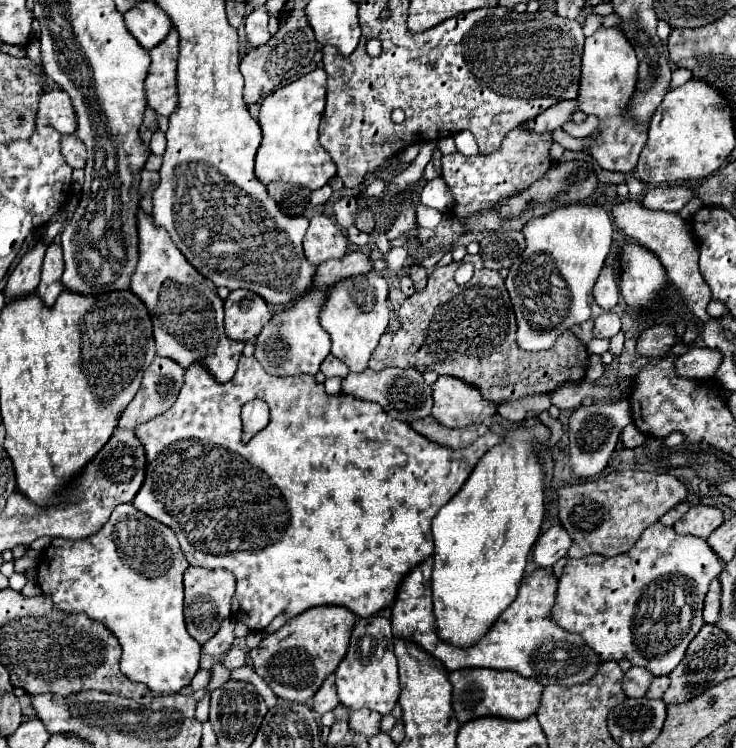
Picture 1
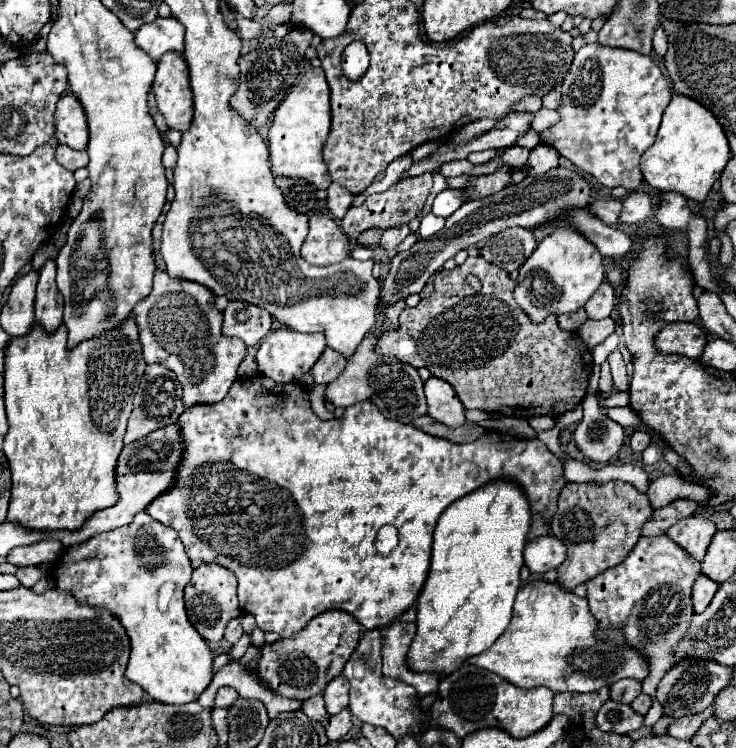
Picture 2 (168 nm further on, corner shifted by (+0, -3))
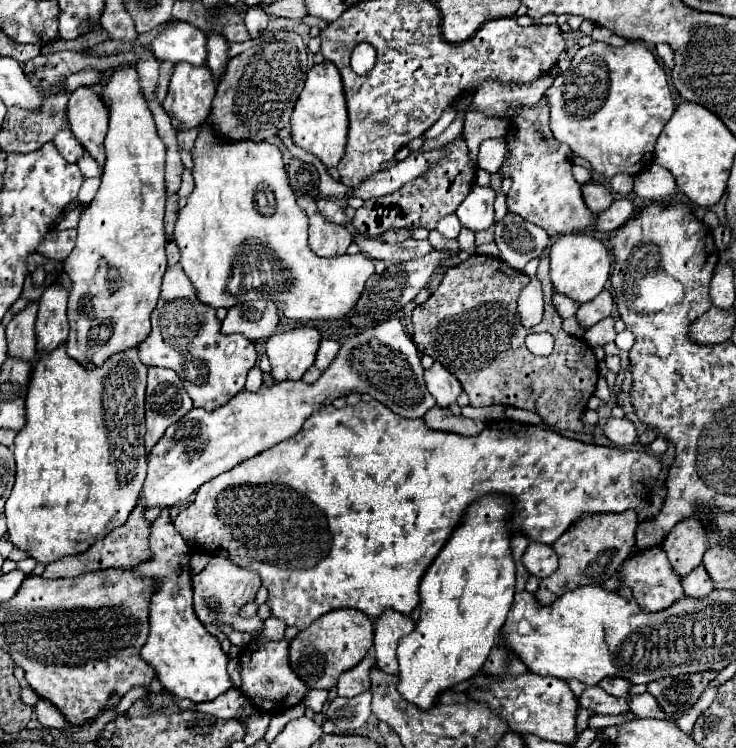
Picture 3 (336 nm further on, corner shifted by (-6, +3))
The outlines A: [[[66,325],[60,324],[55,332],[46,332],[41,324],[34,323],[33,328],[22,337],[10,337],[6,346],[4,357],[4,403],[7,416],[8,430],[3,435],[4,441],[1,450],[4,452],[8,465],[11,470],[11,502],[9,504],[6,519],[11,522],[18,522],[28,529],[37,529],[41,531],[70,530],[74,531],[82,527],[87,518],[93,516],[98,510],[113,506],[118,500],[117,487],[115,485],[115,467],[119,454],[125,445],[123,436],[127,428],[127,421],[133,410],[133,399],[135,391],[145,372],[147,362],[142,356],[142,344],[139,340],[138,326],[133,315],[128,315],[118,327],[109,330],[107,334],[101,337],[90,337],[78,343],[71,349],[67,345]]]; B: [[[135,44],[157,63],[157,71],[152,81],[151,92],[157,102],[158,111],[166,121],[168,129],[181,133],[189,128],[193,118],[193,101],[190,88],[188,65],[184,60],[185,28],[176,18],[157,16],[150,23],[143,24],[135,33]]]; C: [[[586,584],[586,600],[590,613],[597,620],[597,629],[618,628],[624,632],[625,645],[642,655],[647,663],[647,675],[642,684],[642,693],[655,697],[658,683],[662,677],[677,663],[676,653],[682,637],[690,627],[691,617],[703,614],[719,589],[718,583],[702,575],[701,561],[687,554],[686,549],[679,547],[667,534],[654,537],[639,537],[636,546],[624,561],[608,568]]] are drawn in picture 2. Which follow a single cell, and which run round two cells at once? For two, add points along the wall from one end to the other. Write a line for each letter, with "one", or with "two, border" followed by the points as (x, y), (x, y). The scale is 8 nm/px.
A: one
B: two, border (182, 53), (169, 50), (157, 63)
C: two, border (701, 574), (693, 582), (691, 589), (691, 603), (694, 612)

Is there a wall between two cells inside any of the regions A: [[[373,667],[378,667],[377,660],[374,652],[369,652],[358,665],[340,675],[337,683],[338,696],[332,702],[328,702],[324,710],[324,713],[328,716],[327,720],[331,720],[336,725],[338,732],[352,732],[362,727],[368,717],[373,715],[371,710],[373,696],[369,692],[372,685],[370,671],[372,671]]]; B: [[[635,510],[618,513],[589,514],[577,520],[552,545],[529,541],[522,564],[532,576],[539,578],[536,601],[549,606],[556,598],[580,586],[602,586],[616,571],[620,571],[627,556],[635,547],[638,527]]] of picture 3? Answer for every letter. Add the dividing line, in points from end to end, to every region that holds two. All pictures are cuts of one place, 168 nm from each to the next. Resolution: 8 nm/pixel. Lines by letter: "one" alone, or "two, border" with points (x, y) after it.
A: two, border (368, 691), (362, 691), (353, 696), (338, 696)
B: two, border (552, 545), (551, 547), (557, 556), (557, 567), (551, 574), (540, 579)

